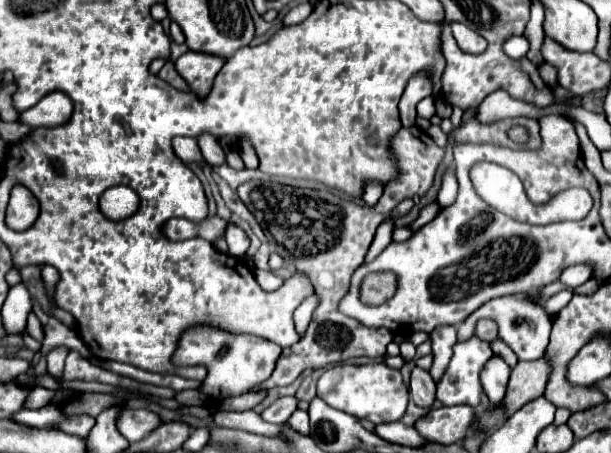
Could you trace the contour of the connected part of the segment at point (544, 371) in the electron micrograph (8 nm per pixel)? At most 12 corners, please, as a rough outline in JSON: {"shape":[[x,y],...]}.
{"shape":[[547,356],[517,362],[503,410],[479,416],[491,430],[521,406],[545,392],[551,376]]}

